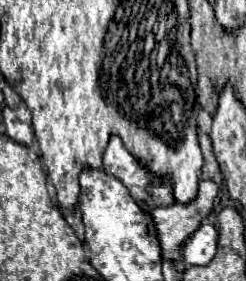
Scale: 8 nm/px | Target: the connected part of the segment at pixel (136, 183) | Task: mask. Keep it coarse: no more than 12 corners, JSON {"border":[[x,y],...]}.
{"border":[[110,138],[102,168],[118,178],[146,212],[172,204],[170,182]]}

